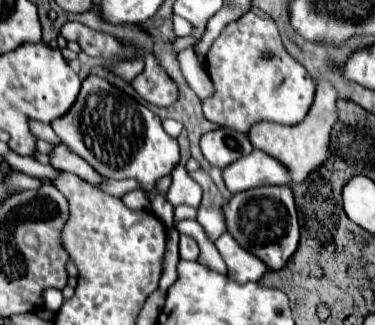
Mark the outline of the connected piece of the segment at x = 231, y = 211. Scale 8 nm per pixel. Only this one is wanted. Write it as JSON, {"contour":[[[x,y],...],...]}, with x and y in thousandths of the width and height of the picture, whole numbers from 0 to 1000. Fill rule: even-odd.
{"contour":[[[696,572],[627,597],[611,628],[595,634],[611,720],[664,775],[701,794],[701,806],[744,831],[765,812],[797,751],[797,671],[787,646],[787,609],[776,572]]]}

